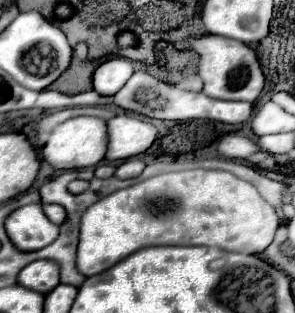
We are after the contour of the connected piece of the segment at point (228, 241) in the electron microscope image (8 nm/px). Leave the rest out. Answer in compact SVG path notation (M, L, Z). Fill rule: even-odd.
M182 170L166 172L144 182L138 182L130 188L116 190L114 194L92 204L80 222L80 244L76 268L84 276L100 274L112 268L116 262L124 260L128 254L148 246L166 246L166 244L184 244L184 246L216 246L228 252L242 254L262 254L274 240L278 228L276 210L258 194L258 190L238 176L224 170Z

